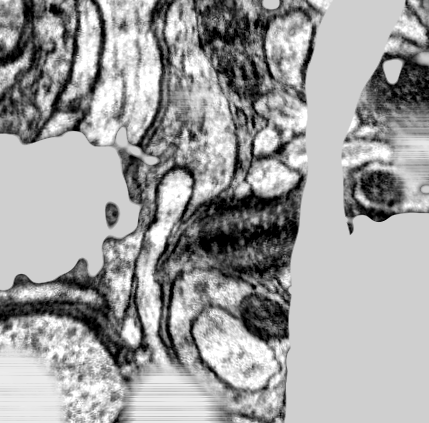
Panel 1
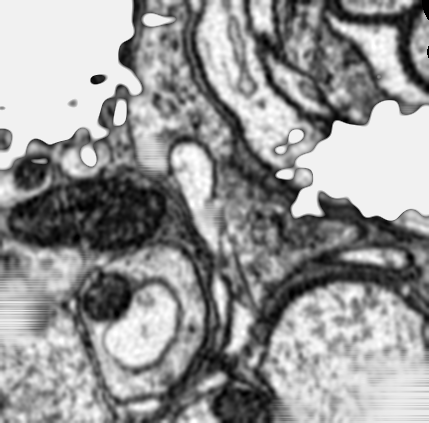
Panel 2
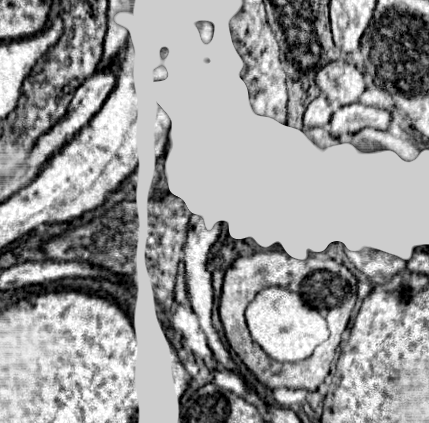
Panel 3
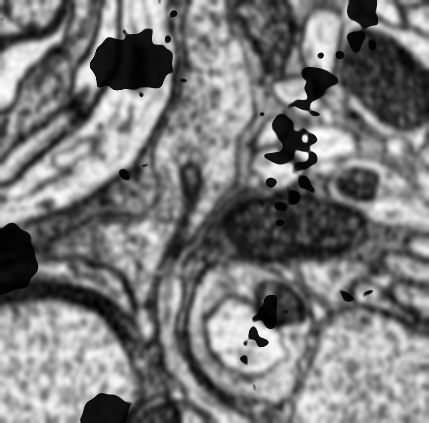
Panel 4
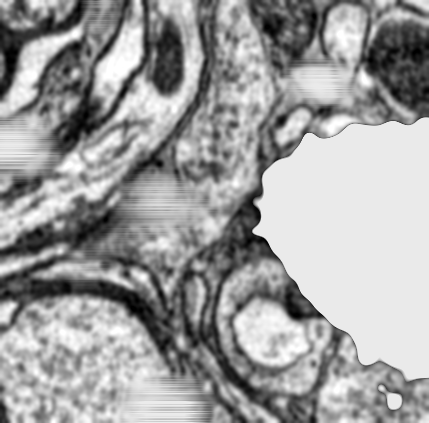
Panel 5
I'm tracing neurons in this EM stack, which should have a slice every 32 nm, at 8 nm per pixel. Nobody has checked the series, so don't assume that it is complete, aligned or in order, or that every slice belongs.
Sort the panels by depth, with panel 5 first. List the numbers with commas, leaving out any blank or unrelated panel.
5, 4, 1, 3, 2

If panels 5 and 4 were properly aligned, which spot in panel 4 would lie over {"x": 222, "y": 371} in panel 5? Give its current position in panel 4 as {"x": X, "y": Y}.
{"x": 194, "y": 377}

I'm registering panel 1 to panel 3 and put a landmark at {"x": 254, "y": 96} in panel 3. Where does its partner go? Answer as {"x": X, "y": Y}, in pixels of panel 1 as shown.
{"x": 201, "y": 122}

